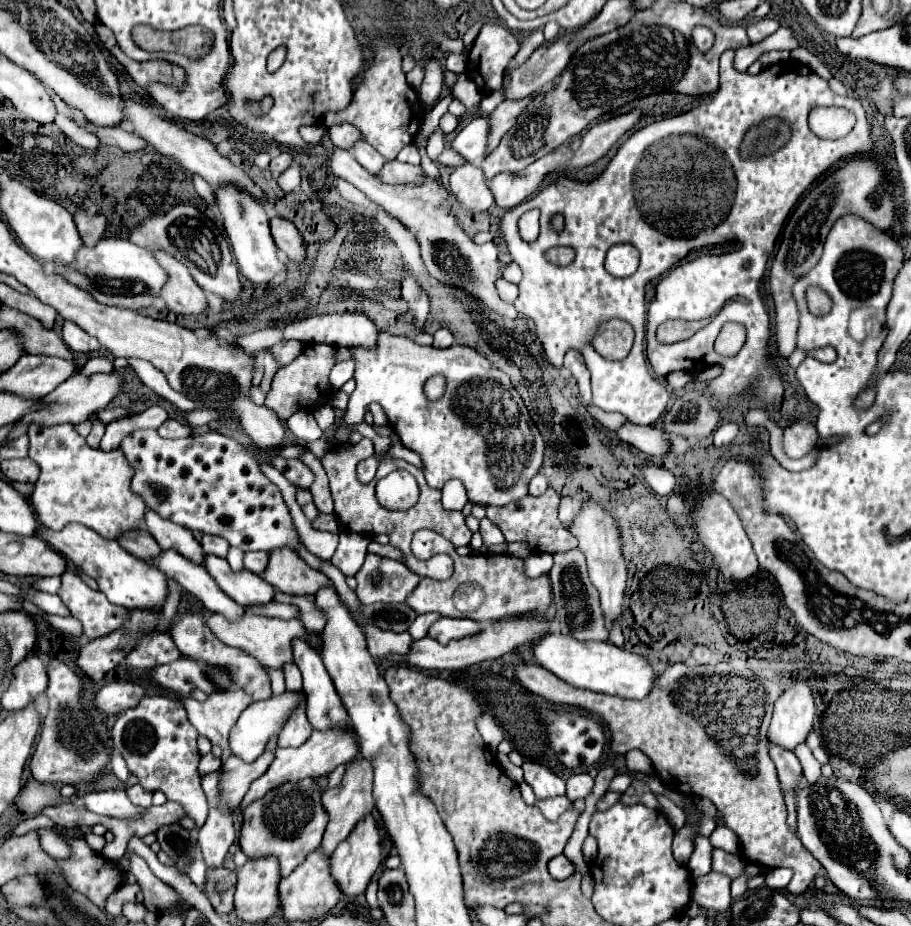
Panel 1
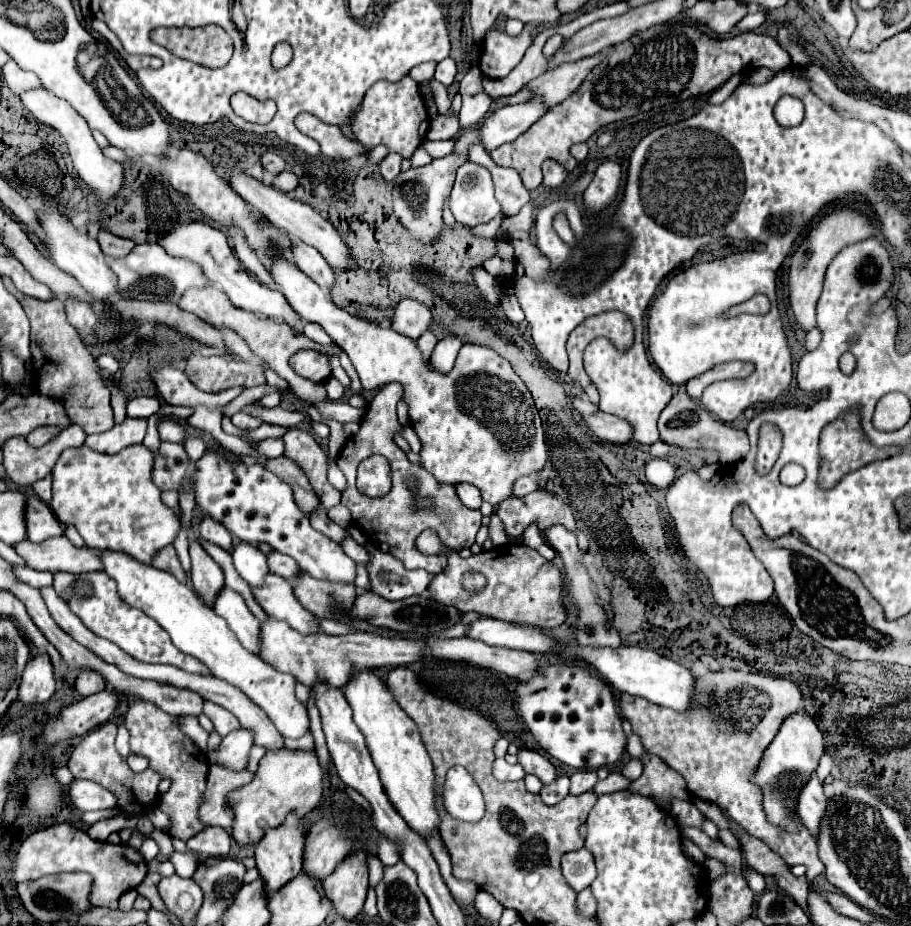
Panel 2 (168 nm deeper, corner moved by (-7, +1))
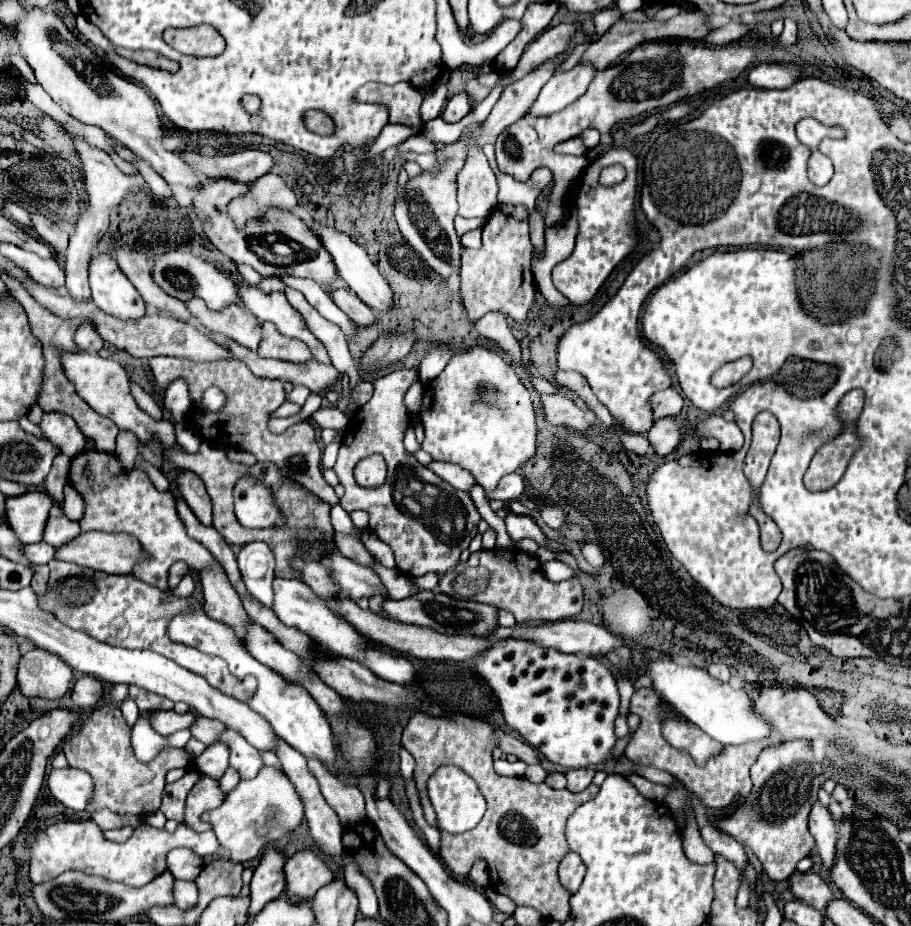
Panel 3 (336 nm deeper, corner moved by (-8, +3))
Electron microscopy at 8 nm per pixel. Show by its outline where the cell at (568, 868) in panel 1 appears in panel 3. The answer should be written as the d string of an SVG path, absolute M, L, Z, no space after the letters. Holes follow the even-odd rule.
M568 852L564 856L564 860L560 862L560 868L558 868L562 886L566 890L570 890L572 894L580 888L580 884L584 880L584 872L586 872L586 868L584 868L584 864L576 852Z

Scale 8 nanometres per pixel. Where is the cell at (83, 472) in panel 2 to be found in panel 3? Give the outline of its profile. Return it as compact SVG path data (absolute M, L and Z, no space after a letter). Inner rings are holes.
M96 450L80 452L80 456L72 458L70 464L70 486L84 498L84 516L80 520L82 532L100 530L100 532L124 532L136 536L142 550L148 554L142 558L134 576L152 584L160 590L168 588L168 568L170 564L184 560L194 570L202 570L214 564L214 556L196 544L186 532L184 522L176 512L176 498L172 492L158 492L150 480L150 476L140 468L144 464L142 456L136 456L134 468L128 472L116 454L104 454Z

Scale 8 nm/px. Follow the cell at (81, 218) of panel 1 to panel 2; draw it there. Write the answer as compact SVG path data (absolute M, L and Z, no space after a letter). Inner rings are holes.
M105 230L99 232L99 244L101 244L103 254L109 258L125 258L135 248L133 240L113 236L111 232L105 232Z

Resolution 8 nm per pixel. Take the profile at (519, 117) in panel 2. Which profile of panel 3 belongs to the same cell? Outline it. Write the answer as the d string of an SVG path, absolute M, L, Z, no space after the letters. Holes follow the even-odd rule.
M578 64L570 72L564 72L564 74L556 72L552 76L552 80L548 80L548 84L540 90L538 98L528 108L526 114L548 116L548 114L554 114L554 112L566 108L568 104L572 104L586 92L594 74L596 74L596 70L590 64Z

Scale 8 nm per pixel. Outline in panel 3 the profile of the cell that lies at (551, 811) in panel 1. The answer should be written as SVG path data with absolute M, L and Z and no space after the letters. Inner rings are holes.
M550 772L550 774L546 776L546 784L548 784L550 788L554 788L554 790L566 788L566 776L564 776L564 772Z

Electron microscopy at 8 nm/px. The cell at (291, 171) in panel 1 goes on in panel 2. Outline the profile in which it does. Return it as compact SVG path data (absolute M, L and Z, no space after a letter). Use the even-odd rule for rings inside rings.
M287 170L281 172L281 174L277 174L273 178L273 182L271 182L271 186L277 188L277 190L281 190L281 192L291 192L291 190L297 188L297 184L299 184L297 176L293 172L287 172Z

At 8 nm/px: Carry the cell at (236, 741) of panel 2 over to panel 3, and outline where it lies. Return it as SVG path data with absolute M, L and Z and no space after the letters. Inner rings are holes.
M214 742L210 744L196 760L194 760L194 766L198 768L200 774L204 776L212 776L212 778L220 778L226 768L228 768L228 744L224 742Z

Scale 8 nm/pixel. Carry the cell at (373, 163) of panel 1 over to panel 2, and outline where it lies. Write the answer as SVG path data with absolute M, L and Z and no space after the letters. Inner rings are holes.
M389 154L383 162L379 162L379 170L381 170L381 174L383 174L383 178L385 180L395 180L397 176L399 176L399 168L401 168L401 154Z

